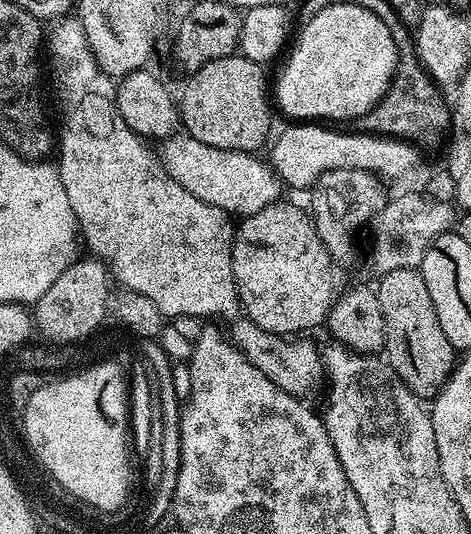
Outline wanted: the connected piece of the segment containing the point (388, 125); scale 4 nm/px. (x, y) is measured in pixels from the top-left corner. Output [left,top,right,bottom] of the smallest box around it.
[341,21,435,148]

